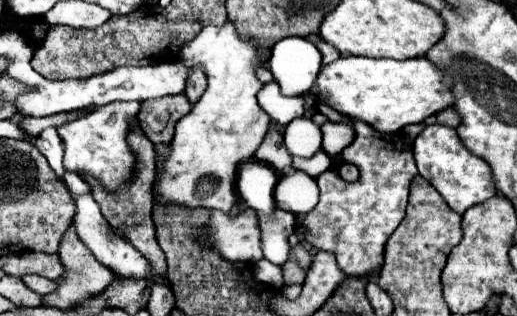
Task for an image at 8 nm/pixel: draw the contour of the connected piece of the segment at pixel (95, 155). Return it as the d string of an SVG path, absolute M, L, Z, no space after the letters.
M140 101L110 103L110 105L104 105L104 107L98 107L92 113L76 111L76 113L60 113L60 115L52 115L52 117L22 117L18 127L24 133L28 133L30 137L36 139L46 127L60 125L60 127L56 127L56 131L66 145L66 153L64 153L64 161L62 161L64 169L78 173L78 175L86 173L86 175L98 177L108 191L116 191L116 189L120 189L120 185L130 181L132 175L134 175L132 171L134 171L136 159L134 159L134 153L128 147L126 135L130 131L130 119L136 117L138 111L140 111Z

